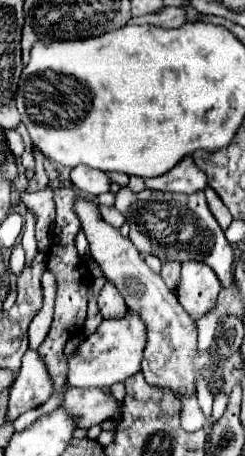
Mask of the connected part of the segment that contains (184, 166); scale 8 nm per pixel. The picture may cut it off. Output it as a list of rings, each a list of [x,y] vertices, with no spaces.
[[[187,155],[169,173],[145,179],[145,185],[149,189],[171,191],[171,193],[195,193],[205,189],[207,177],[201,169],[197,169],[193,157]]]

